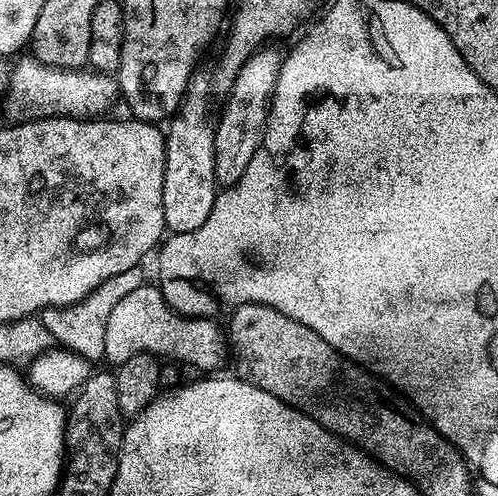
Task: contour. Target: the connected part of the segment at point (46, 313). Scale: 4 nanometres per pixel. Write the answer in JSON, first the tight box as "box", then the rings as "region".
{"box":[38,267,146,363],"region":[[[137,267],[130,271],[122,271],[122,275],[114,275],[110,279],[106,279],[93,293],[86,295],[86,299],[82,299],[78,303],[42,310],[38,314],[39,319],[46,327],[46,331],[50,331],[53,342],[59,348],[68,349],[80,357],[85,357],[89,363],[100,361],[106,351],[105,330],[106,323],[109,322],[110,311],[130,291],[137,290],[140,285],[145,284],[146,277],[142,270],[143,268]]]}

